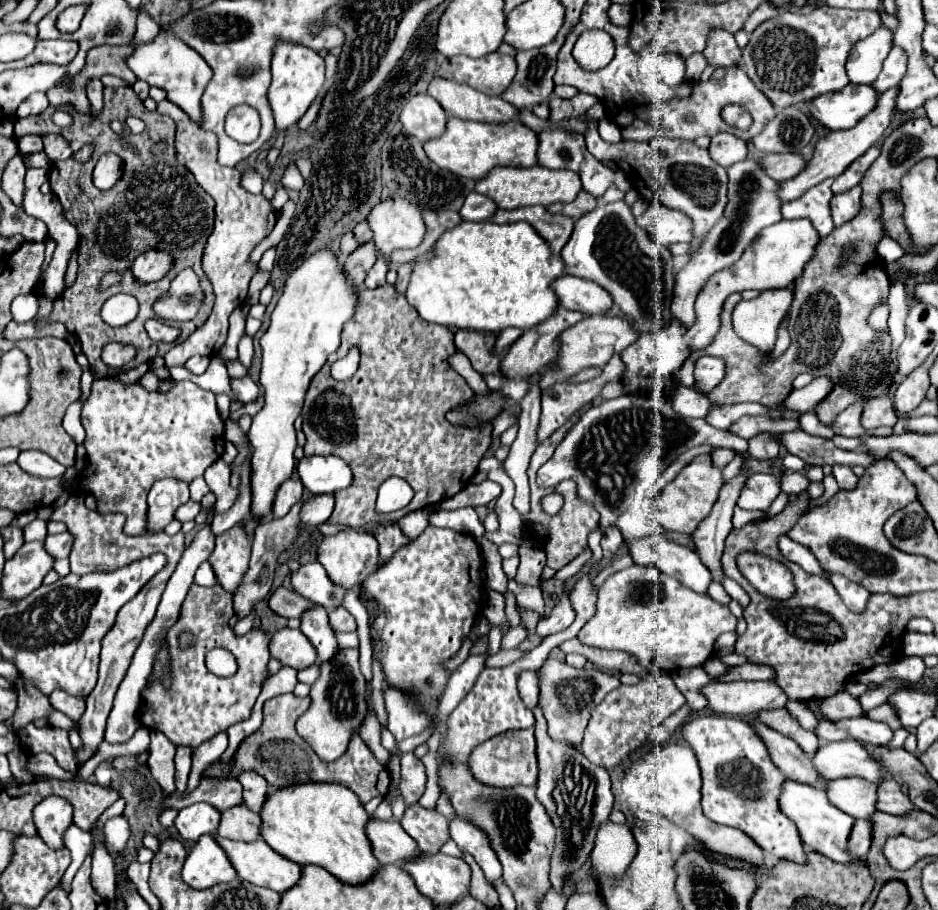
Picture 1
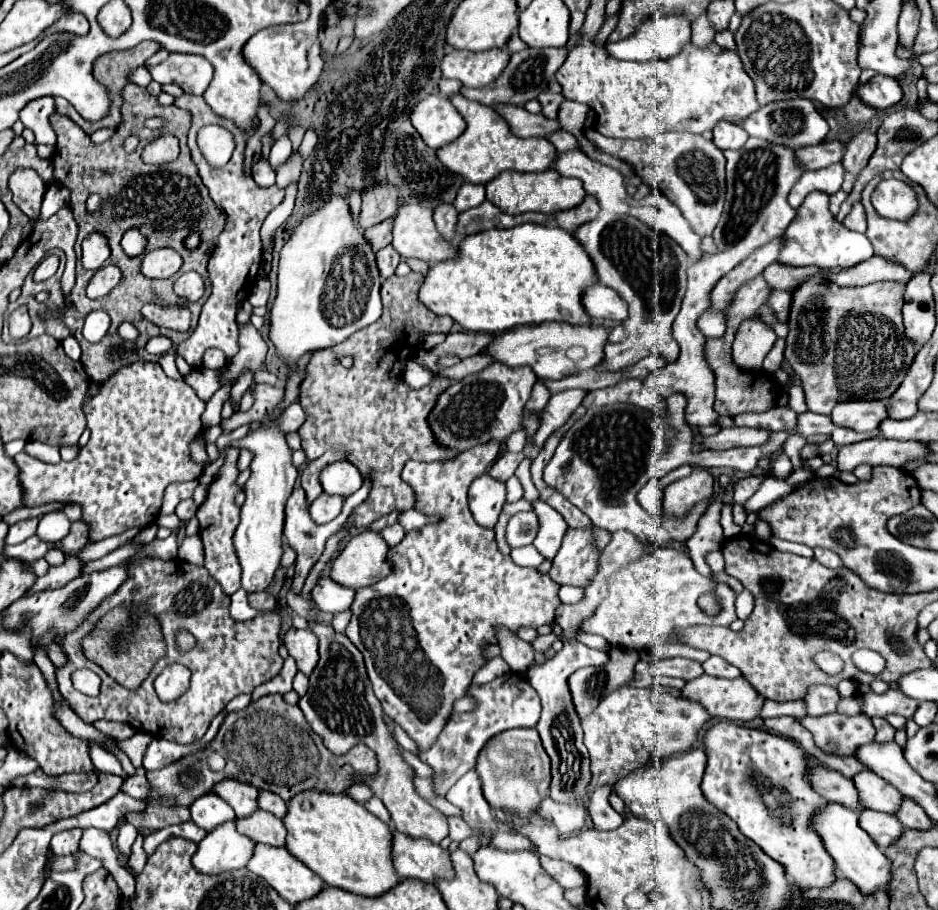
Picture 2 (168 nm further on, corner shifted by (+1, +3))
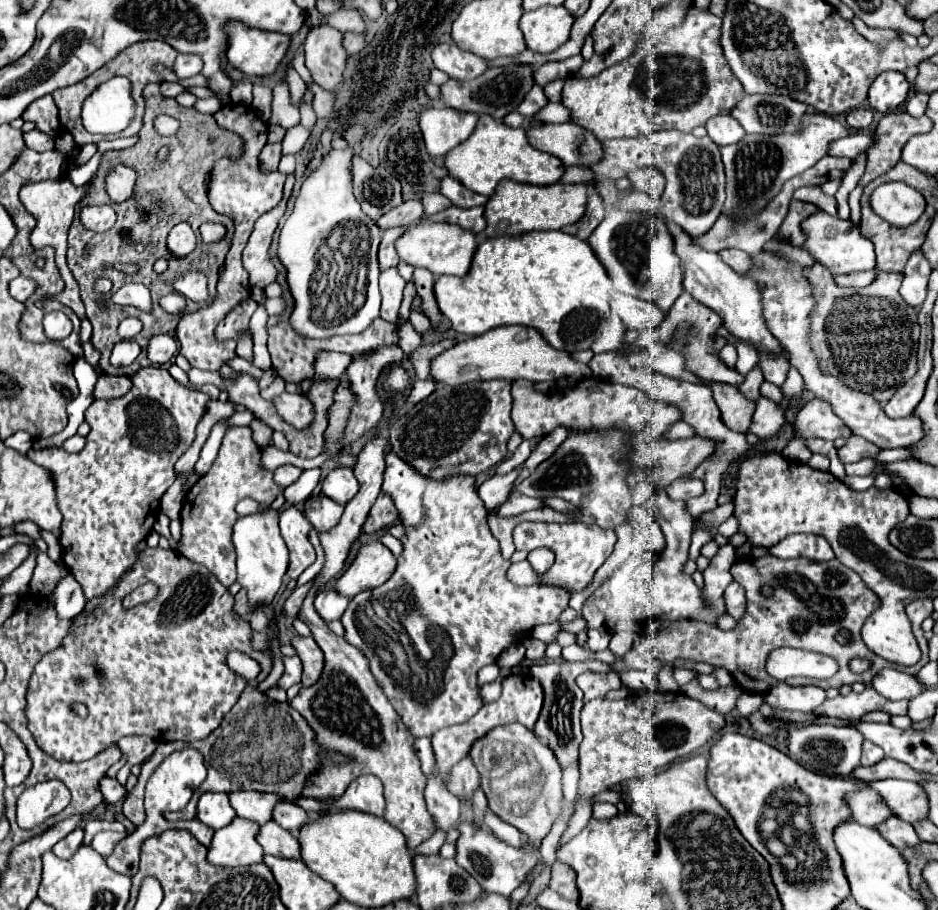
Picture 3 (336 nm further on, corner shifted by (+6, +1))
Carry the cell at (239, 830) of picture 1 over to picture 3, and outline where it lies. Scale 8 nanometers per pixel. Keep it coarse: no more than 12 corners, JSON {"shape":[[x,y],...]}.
{"shape":[[268,821],[258,833],[264,853],[300,859],[300,843],[278,823]]}

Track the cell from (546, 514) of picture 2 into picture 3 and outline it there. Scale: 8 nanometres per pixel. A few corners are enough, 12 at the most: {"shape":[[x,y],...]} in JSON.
{"shape":[[548,549],[530,551],[530,561],[538,577],[552,567],[554,553]]}

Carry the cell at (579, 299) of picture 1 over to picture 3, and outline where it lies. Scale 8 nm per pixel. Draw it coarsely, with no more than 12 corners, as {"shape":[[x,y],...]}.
{"shape":[[612,295],[610,307],[630,331],[650,331],[666,319],[656,303]]}

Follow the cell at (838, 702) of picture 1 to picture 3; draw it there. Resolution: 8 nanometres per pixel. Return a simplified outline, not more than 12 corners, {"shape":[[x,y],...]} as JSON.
{"shape":[[778,683],[764,695],[770,707],[814,711],[826,699],[816,685]]}

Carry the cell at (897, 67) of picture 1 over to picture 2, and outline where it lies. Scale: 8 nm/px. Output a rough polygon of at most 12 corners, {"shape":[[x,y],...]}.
{"shape":[[915,1],[903,5],[899,17],[899,45],[911,49],[919,29]]}

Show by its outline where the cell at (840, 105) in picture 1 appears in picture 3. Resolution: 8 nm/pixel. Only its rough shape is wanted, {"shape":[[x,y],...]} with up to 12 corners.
{"shape":[[880,73],[868,103],[882,113],[906,101],[910,83],[904,73]]}

